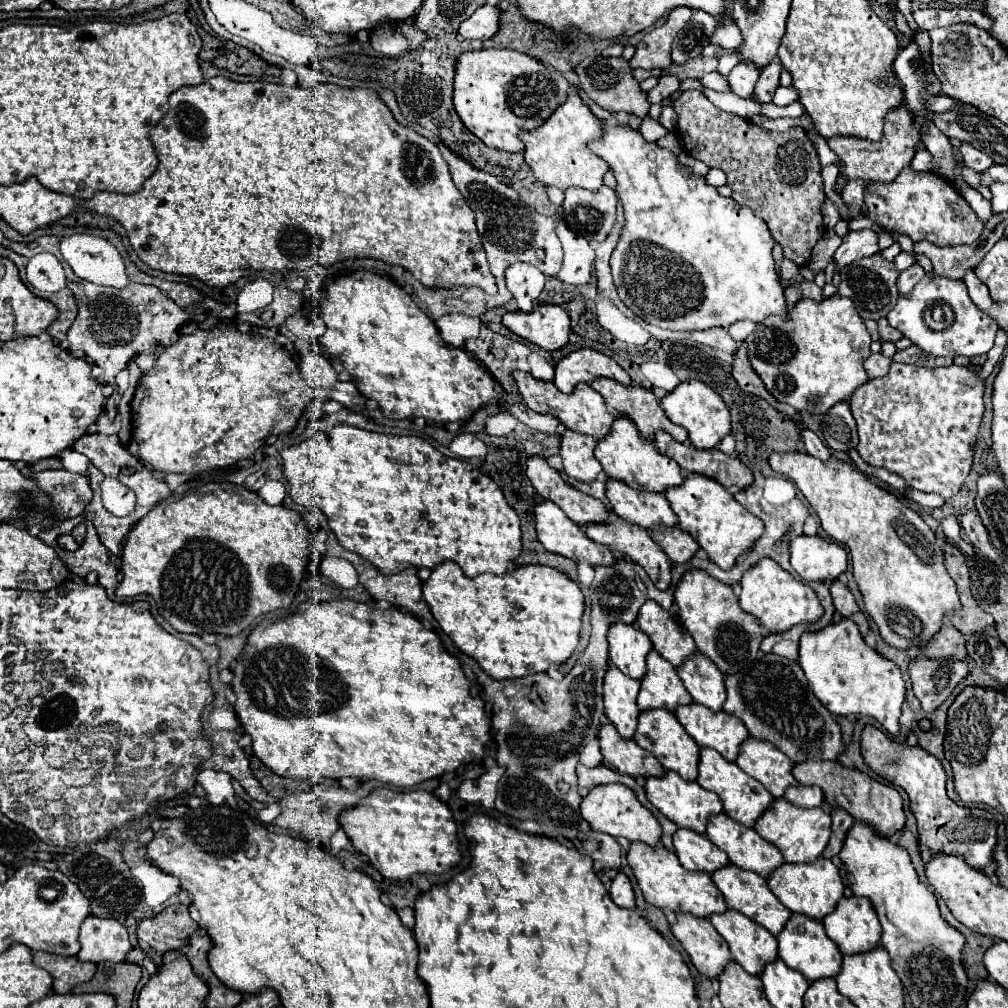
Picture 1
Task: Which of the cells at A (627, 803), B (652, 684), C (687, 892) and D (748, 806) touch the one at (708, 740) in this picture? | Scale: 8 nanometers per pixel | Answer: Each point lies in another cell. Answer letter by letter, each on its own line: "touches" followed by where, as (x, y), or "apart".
A: apart
B: touches (682, 705)
C: apart
D: touches (719, 753)

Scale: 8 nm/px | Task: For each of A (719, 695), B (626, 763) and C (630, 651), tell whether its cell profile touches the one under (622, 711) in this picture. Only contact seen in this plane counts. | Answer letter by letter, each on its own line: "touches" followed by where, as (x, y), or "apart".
A: apart
B: touches (618, 732)
C: touches (623, 672)

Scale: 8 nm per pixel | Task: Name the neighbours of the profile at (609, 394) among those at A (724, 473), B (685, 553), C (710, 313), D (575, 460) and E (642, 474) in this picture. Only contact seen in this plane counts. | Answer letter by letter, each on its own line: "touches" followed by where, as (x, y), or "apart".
A: touches (670, 435)
B: apart
C: apart
D: apart
E: touches (636, 428)

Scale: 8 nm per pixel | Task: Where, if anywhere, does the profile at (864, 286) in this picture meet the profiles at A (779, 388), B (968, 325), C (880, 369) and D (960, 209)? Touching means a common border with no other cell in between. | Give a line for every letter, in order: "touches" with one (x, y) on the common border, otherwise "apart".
A: touches (853, 304)
B: touches (893, 306)
C: apart
D: apart

